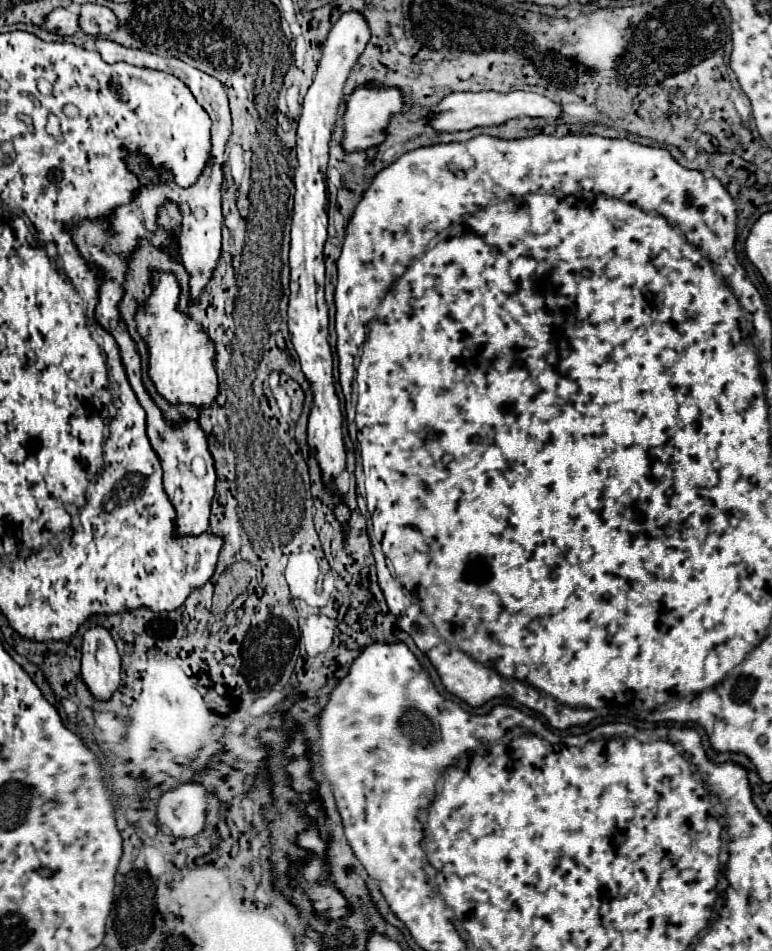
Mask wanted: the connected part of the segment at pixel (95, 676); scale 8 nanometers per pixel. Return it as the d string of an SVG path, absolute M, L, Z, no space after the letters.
M102 626L90 628L84 634L84 644L82 644L82 680L86 684L86 688L92 692L92 696L96 700L110 700L112 694L118 690L120 686L120 654L116 650L116 644L110 636L110 632Z

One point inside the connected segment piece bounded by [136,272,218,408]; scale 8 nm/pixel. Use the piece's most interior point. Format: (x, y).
(181, 356)

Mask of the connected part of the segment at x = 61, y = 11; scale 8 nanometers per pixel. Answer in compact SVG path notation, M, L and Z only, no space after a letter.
M56 8L46 16L46 30L60 34L60 36L74 36L80 32L78 24L78 14L66 10L66 8Z

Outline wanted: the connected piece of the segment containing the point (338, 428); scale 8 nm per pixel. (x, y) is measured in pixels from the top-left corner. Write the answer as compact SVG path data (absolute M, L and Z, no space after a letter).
M346 12L330 28L324 44L324 54L312 86L304 98L302 116L298 122L298 166L294 172L294 216L292 216L292 242L290 242L290 304L288 304L288 332L294 350L300 358L304 376L312 384L314 408L308 416L308 448L316 456L322 482L332 484L338 474L346 470L346 454L342 442L342 412L334 392L332 378L332 350L328 344L328 308L324 300L324 242L326 242L326 164L328 142L338 118L344 82L370 40L370 28L358 12Z

